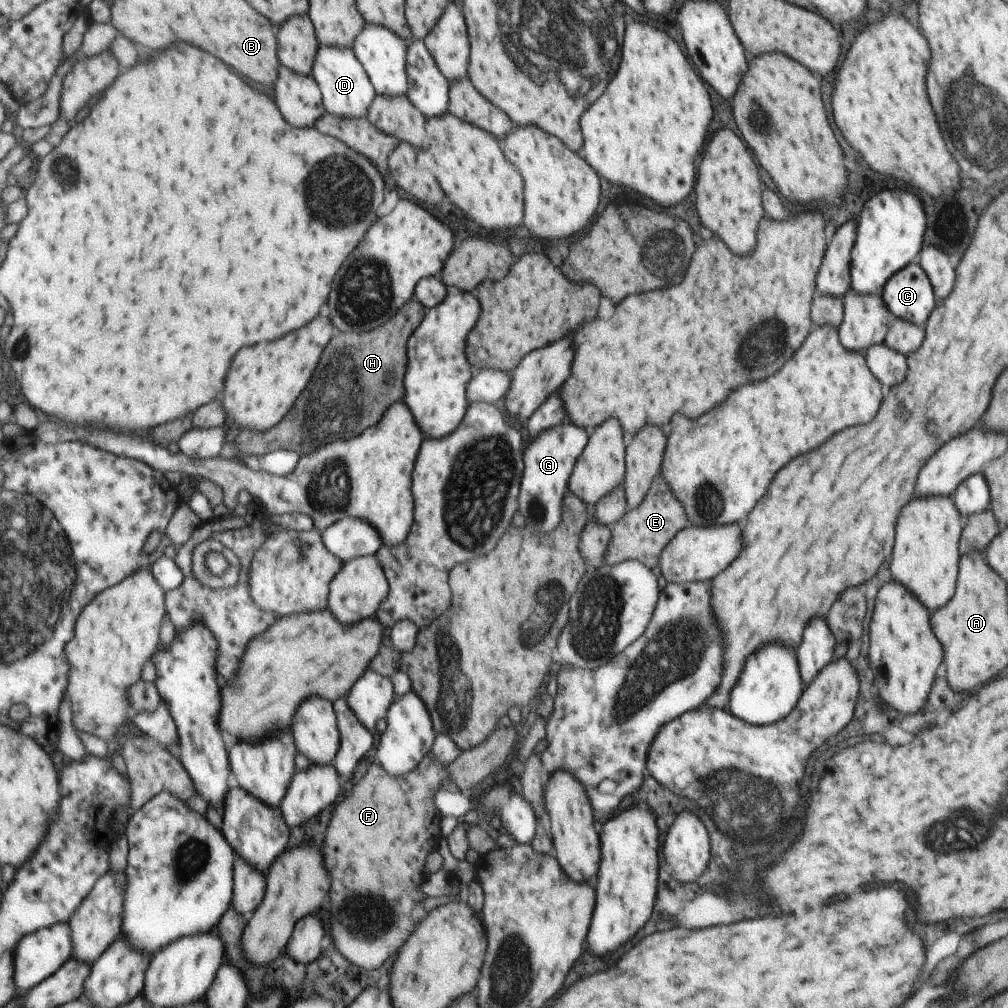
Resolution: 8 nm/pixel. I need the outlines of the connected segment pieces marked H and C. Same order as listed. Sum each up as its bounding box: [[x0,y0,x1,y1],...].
[[235,297,424,456],[881,261,933,326]]

